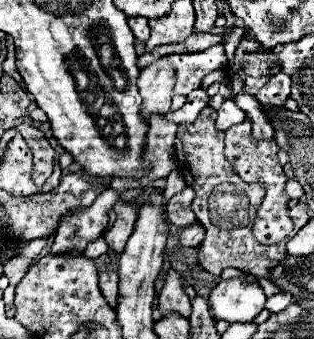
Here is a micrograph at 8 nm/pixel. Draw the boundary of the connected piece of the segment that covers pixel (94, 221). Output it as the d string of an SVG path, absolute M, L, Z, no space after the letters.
M114 189L108 195L98 195L92 207L76 211L60 223L60 229L54 235L52 253L68 253L68 249L80 249L84 253L90 241L96 241L108 227L108 209L118 201L118 193Z

